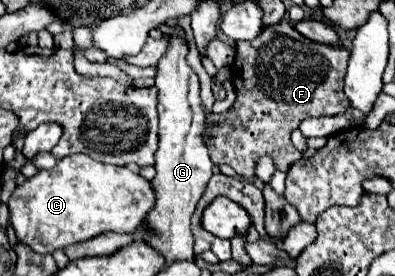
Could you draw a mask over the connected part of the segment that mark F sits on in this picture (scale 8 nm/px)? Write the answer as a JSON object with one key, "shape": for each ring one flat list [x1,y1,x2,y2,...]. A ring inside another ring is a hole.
{"shape":[[288,21,264,27,260,37,252,41,236,43,236,59,232,65,236,103,230,111,220,115,212,113,208,117,210,133,214,135,212,143,208,143,210,159,216,165,226,163,230,167,256,167,258,159,264,155,264,147,272,147,272,157,280,157,280,165,286,165,288,171,288,167,296,159,300,159,300,153,290,143,290,133,298,129,298,125,308,117,336,115,348,109,350,101,344,95,344,73,348,55,350,51,344,45,320,45,316,41,308,41,304,35,296,33,296,29]]}

